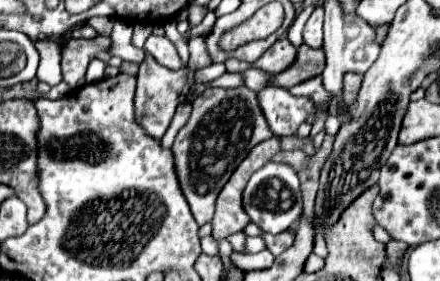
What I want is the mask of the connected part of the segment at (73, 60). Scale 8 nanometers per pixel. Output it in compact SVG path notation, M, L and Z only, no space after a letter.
M97 35L94 39L70 38L62 43L61 69L63 69L63 81L69 85L69 89L77 89L79 85L85 85L85 73L91 59L109 61L111 53L111 37Z

